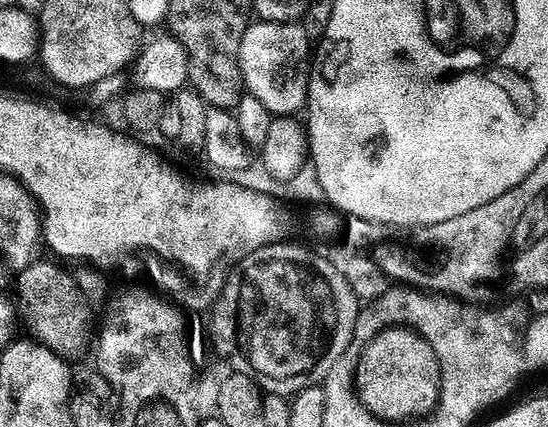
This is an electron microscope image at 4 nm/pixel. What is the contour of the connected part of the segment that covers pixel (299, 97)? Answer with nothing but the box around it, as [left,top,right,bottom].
[238,20,312,115]

